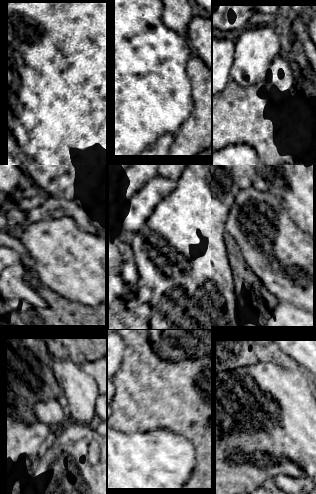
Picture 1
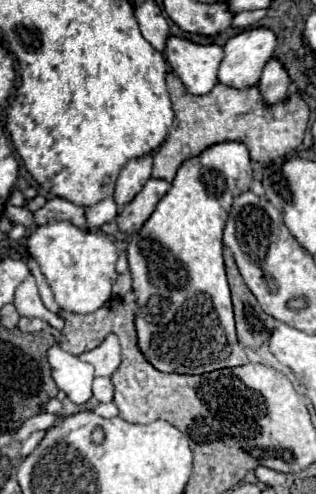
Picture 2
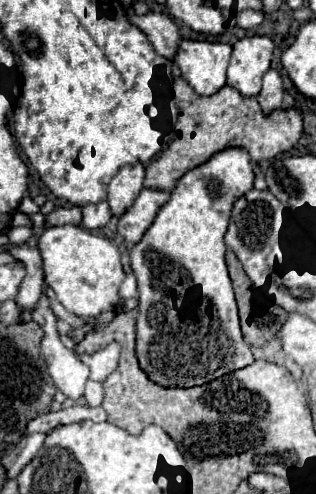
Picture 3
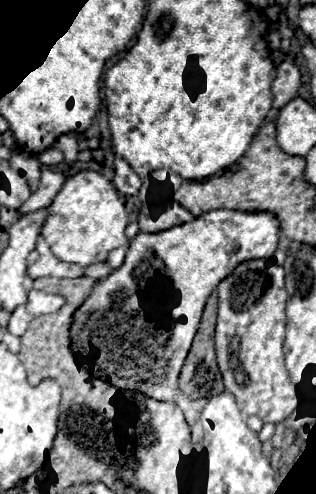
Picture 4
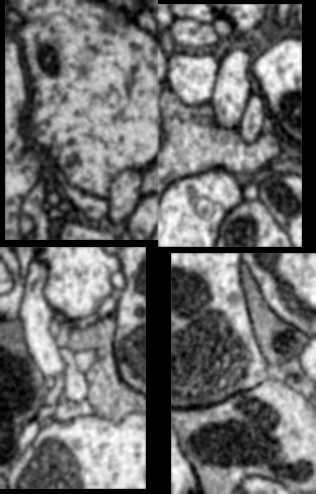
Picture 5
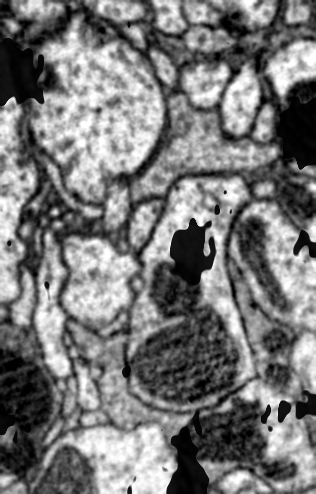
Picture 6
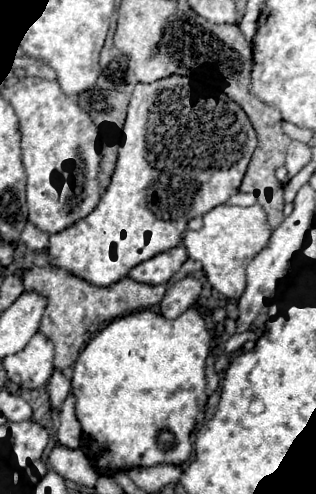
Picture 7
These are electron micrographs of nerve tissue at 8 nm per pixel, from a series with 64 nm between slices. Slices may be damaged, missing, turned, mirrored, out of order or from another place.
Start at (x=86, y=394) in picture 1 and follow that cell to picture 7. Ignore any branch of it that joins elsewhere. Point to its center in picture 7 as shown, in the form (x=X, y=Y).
(x=262, y=273)

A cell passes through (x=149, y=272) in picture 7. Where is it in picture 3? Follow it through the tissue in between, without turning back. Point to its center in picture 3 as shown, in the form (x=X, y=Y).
(x=131, y=224)

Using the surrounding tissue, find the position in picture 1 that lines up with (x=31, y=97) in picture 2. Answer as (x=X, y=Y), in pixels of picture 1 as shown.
(x=37, y=103)

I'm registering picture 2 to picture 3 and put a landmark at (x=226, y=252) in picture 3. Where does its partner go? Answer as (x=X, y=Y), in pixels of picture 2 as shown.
(x=224, y=254)

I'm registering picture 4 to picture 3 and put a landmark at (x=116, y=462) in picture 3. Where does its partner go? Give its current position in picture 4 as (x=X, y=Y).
(x=4, y=397)

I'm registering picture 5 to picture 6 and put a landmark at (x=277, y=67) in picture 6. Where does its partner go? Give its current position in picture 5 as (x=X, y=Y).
(x=262, y=70)

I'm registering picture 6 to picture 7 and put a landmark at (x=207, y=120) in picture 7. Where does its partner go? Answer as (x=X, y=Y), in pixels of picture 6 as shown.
(x=183, y=382)

